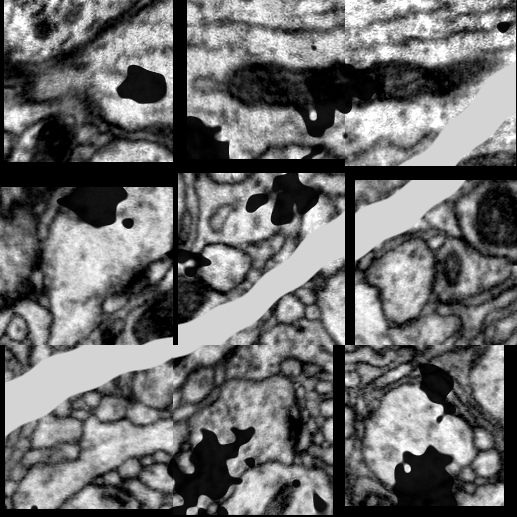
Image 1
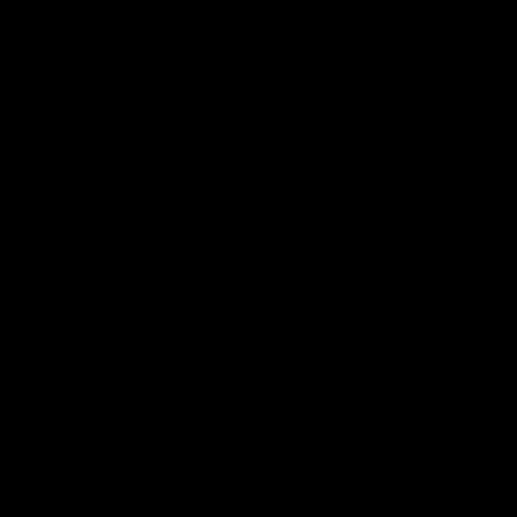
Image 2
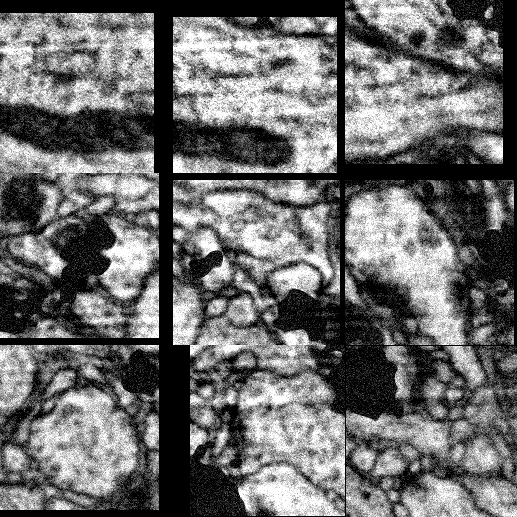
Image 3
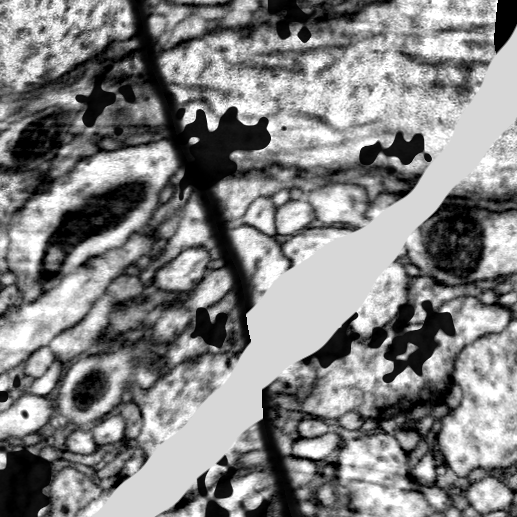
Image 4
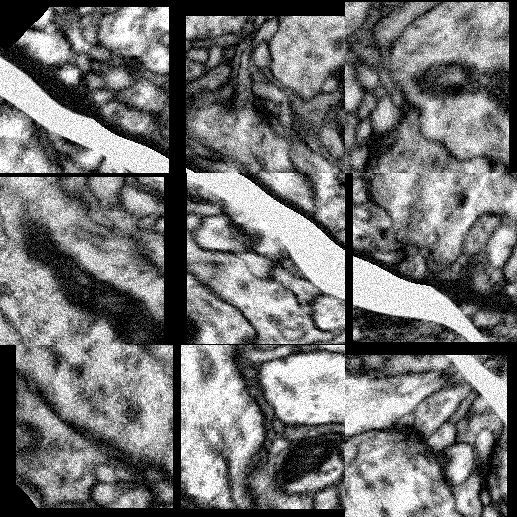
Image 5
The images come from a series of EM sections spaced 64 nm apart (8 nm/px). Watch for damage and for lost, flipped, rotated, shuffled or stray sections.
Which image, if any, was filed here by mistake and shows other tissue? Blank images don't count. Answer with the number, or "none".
none

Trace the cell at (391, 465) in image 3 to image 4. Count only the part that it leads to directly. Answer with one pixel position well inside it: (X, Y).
(79, 442)

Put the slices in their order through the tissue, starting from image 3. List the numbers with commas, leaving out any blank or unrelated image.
3, 1, 5, 4

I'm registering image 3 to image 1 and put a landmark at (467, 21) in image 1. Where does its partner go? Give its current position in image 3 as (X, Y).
(28, 75)

